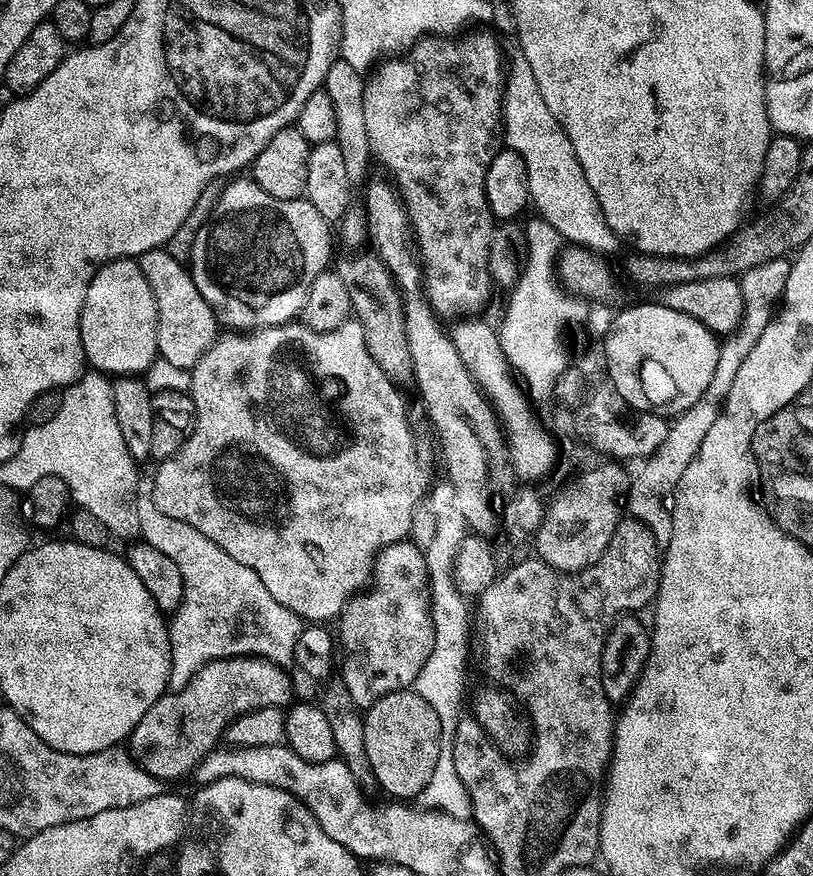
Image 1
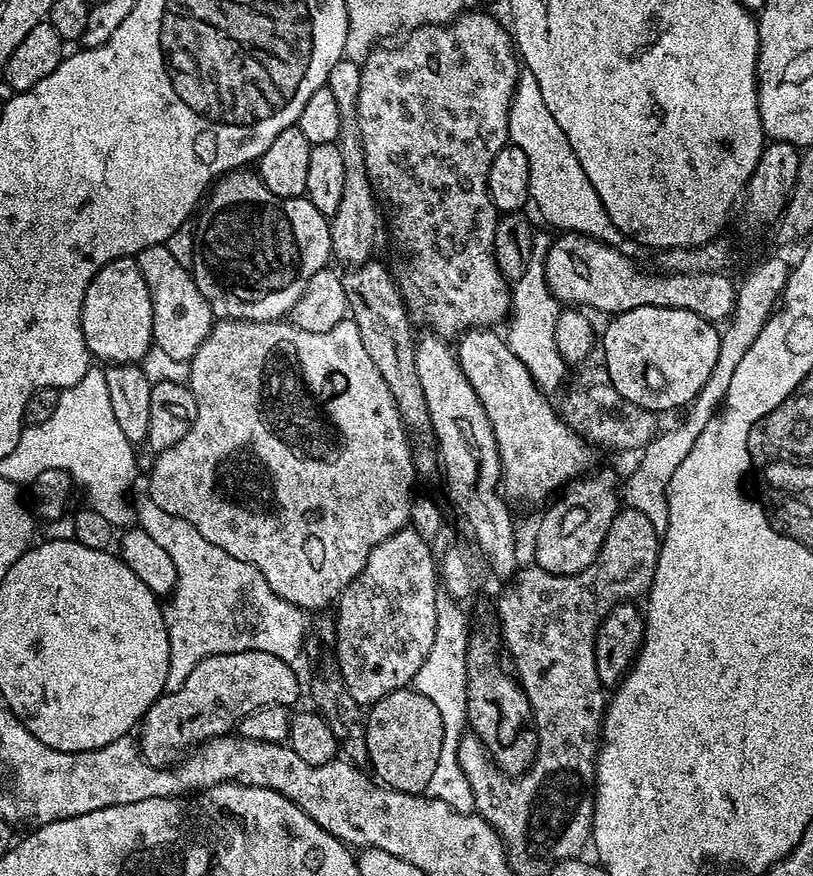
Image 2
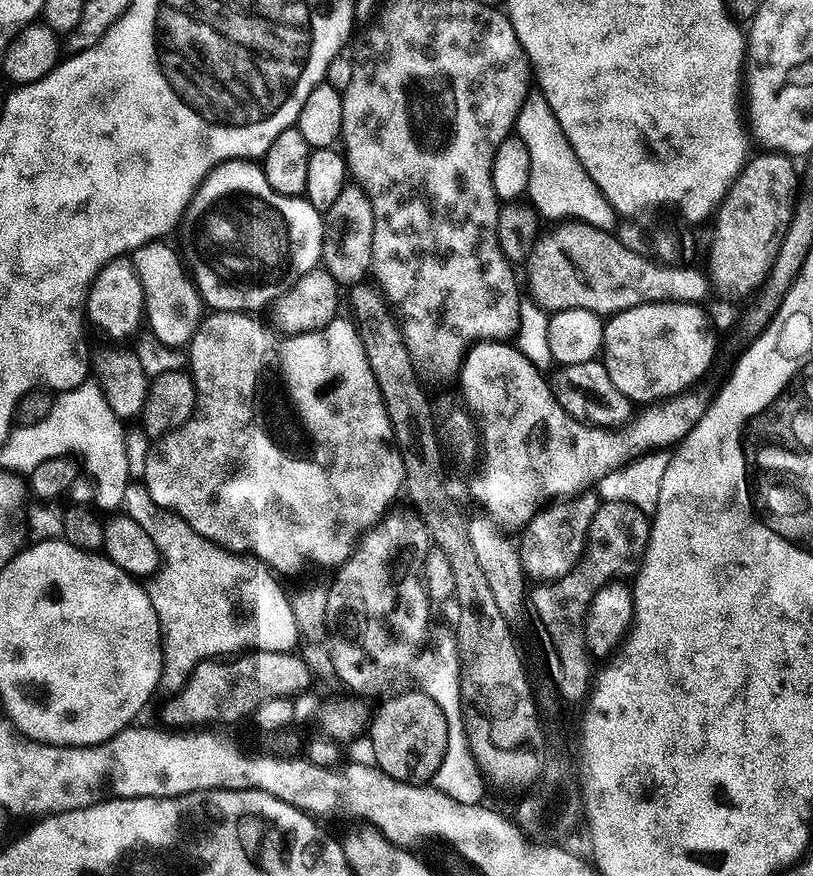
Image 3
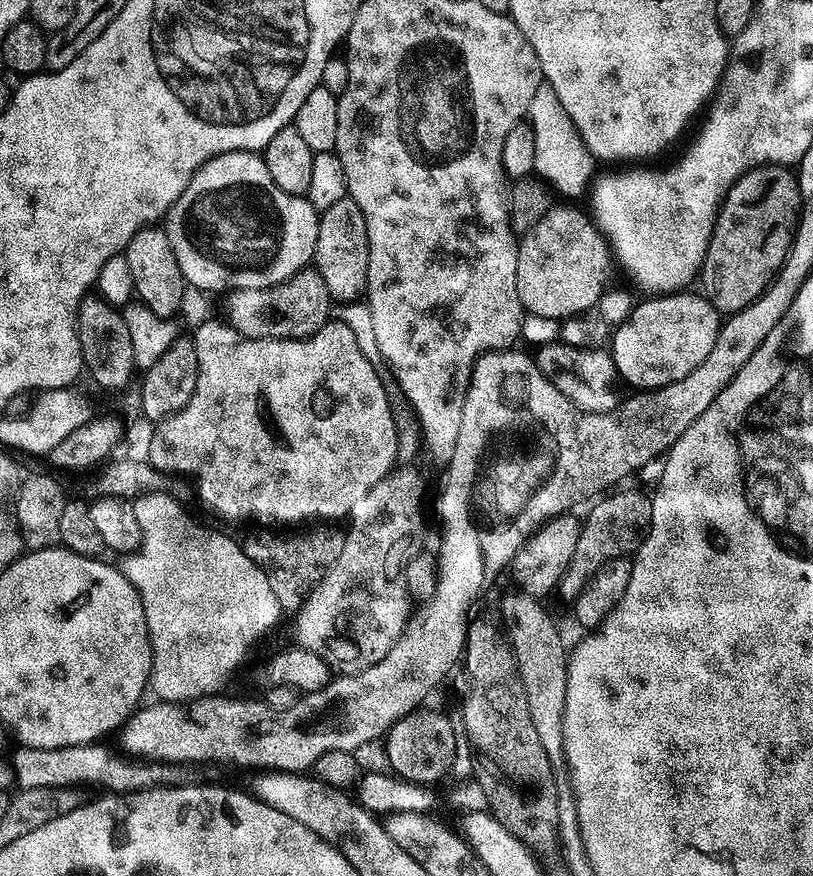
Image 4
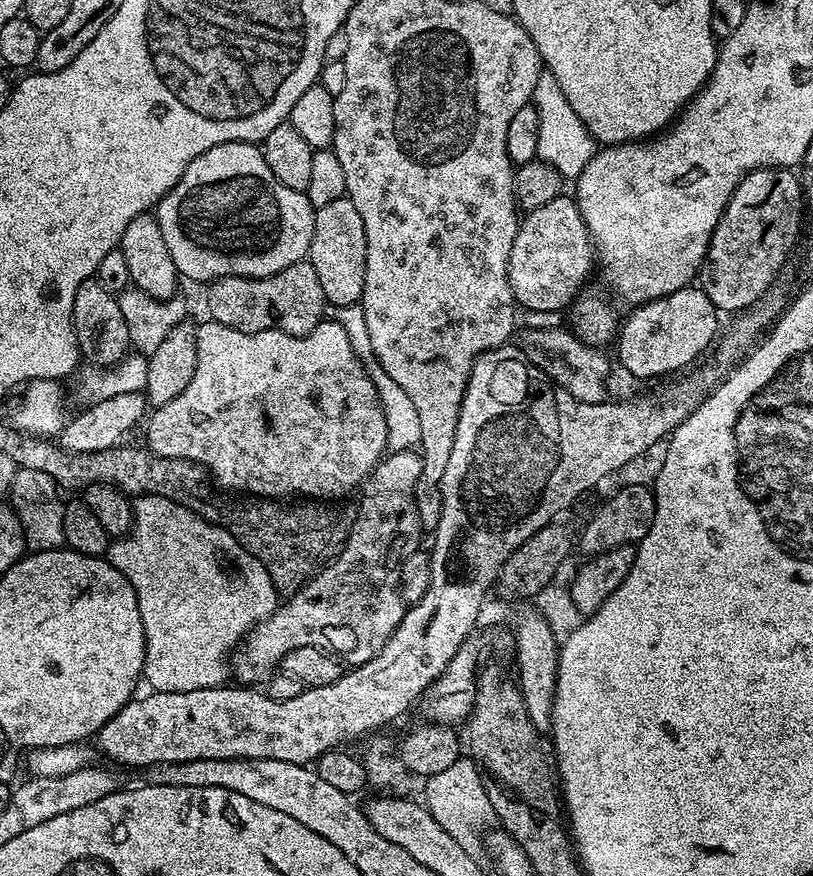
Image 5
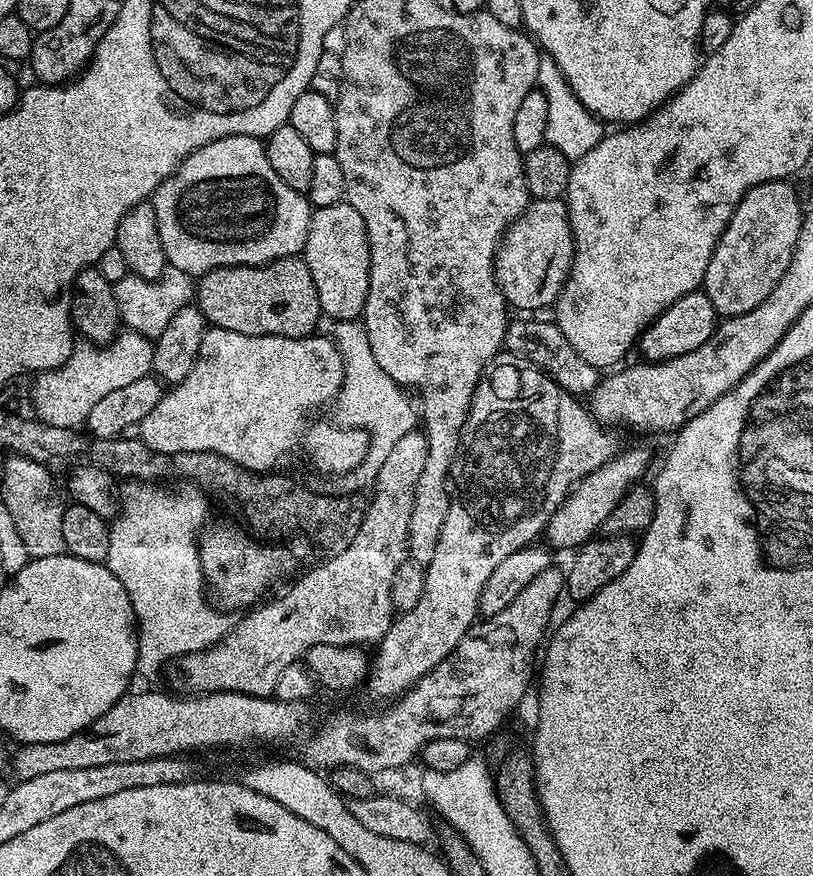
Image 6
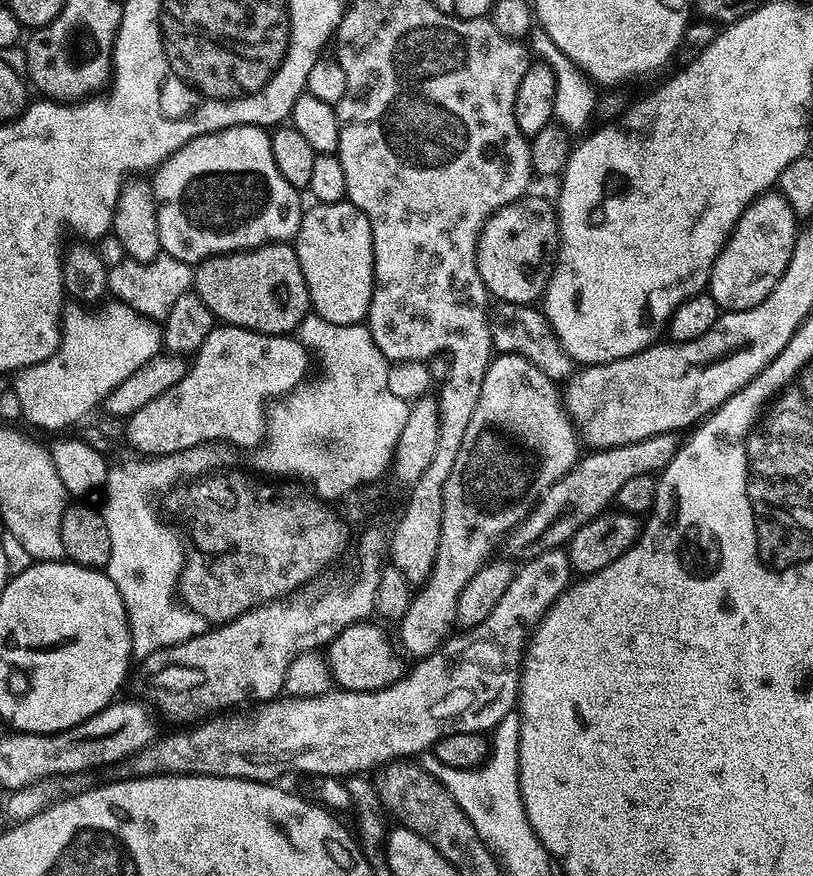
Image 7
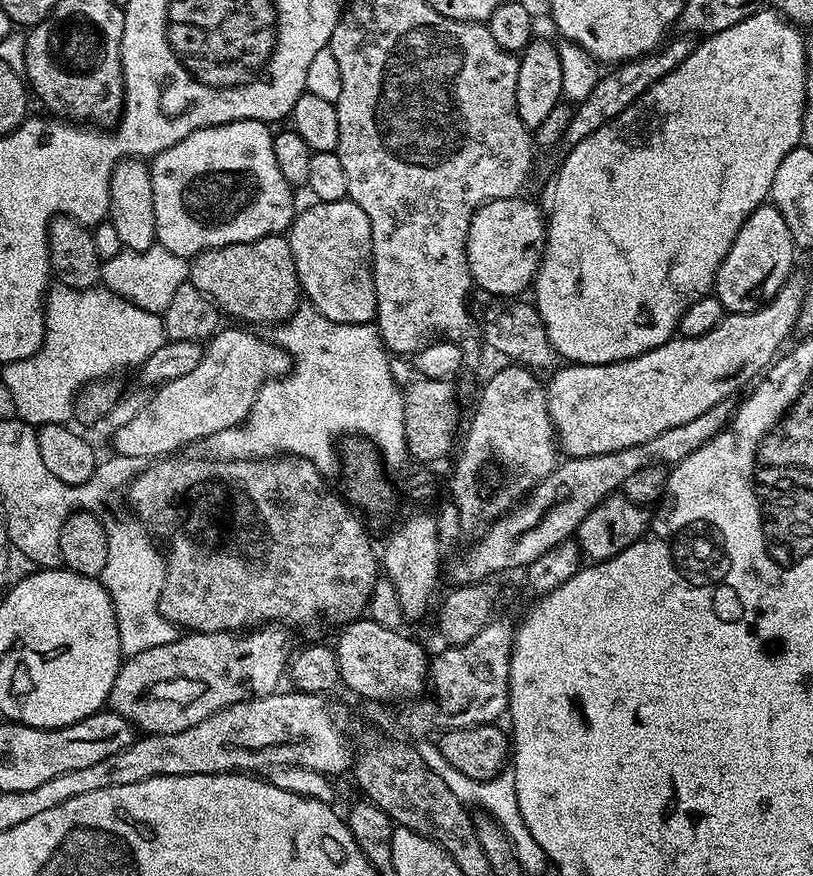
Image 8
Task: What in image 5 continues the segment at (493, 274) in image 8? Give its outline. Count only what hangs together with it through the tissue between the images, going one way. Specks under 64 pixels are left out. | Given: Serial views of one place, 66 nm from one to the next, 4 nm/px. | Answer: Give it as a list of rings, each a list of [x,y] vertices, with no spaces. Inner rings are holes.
[[[567,194],[556,196],[519,221],[508,263],[517,305],[532,312],[560,312],[564,307],[565,311],[581,295],[580,287],[587,282],[597,260],[597,249],[575,199]]]

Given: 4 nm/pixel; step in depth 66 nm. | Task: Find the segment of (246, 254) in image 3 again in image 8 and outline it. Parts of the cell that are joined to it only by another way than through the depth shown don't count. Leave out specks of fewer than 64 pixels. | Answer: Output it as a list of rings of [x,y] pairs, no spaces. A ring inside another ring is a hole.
[[[235,120],[222,126],[210,126],[194,130],[194,134],[186,134],[182,142],[174,142],[166,150],[162,150],[156,156],[151,157],[150,167],[152,169],[152,189],[154,190],[154,222],[156,223],[156,239],[159,247],[170,250],[170,254],[178,254],[185,258],[197,256],[199,252],[205,252],[211,248],[221,248],[231,244],[249,244],[260,238],[284,234],[289,231],[292,221],[298,213],[298,205],[292,185],[282,178],[282,170],[278,170],[278,162],[274,159],[274,135],[273,129],[263,120]]]

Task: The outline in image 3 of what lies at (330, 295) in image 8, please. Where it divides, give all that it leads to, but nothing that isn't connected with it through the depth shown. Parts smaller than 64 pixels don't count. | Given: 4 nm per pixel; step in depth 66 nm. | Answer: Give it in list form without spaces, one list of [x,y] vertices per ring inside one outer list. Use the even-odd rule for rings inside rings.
[[[356,184],[345,185],[338,199],[324,214],[324,242],[321,261],[337,285],[361,283],[372,263],[373,208],[365,192]]]

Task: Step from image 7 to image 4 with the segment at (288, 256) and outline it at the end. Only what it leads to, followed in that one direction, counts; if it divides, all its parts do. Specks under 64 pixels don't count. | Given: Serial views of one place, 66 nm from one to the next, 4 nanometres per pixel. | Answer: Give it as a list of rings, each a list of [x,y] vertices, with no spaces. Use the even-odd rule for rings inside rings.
[[[312,266],[291,276],[285,284],[275,284],[269,288],[237,288],[227,300],[227,321],[244,336],[269,340],[302,340],[314,335],[330,319],[330,295],[326,282]]]

